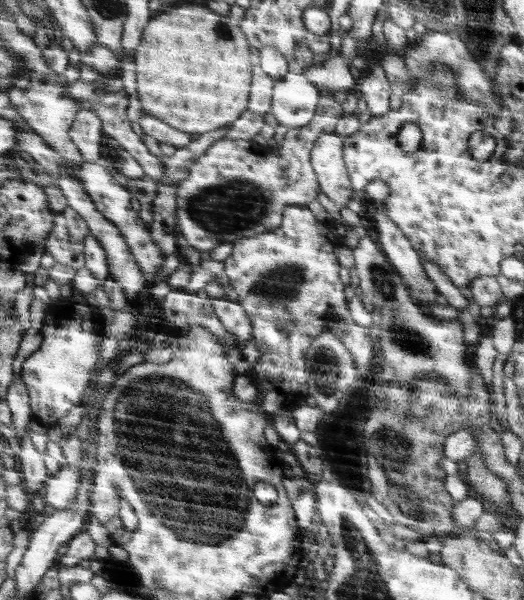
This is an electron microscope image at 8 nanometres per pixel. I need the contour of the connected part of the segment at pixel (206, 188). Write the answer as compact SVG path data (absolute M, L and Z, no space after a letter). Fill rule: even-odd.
M321 90L320 98L318 99L318 104L311 118L311 121L303 127L289 128L287 135L285 135L283 144L279 150L279 155L273 155L267 146L257 145L254 141L239 141L228 139L224 137L223 139L215 141L211 147L208 147L207 151L199 157L191 167L189 167L189 173L187 179L180 181L177 188L176 197L176 212L179 216L179 227L177 229L182 231L184 239L193 249L196 249L199 253L205 251L211 251L215 249L220 243L235 243L236 241L241 241L241 239L250 238L259 234L264 234L268 231L273 231L279 229L283 224L283 213L288 206L305 206L316 199L318 199L318 193L320 192L320 187L317 181L317 176L315 175L314 169L312 168L310 161L310 152L312 151L313 144L322 133L331 133L336 129L337 121L340 121L341 115L343 115L343 109L341 105L333 99L333 94Z

